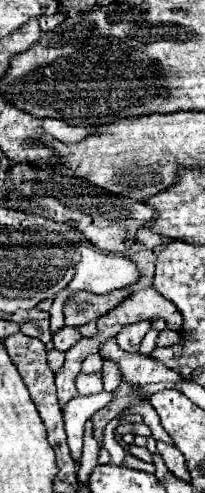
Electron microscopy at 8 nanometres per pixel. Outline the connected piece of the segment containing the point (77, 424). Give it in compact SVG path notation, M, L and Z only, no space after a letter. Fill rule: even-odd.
M99 392L95 396L77 396L77 400L73 400L71 404L67 404L63 418L65 418L65 430L67 430L67 440L69 440L69 450L71 450L71 458L75 462L79 462L81 458L81 450L83 450L83 426L85 422L97 412L101 410L107 402L111 402L115 398L113 392Z

